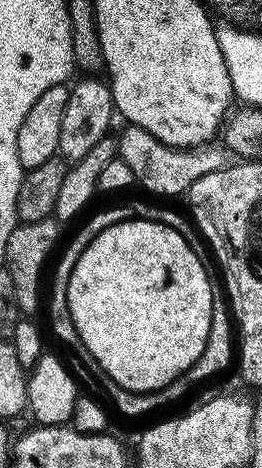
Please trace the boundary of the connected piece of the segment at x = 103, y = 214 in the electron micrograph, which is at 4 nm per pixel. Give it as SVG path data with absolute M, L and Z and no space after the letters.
M135 201L132 205L111 205L108 209L99 209L75 234L71 237L71 242L67 246L62 246L61 252L58 254L59 261L64 265L64 270L71 270L77 263L77 259L81 259L81 255L85 251L85 247L89 247L89 243L93 243L93 239L97 239L97 235L101 235L101 231L105 231L109 227L119 225L123 221L138 219L140 221L156 221L165 227L173 227L173 231L177 231L177 235L181 235L181 239L185 239L185 243L189 243L189 247L193 247L193 251L197 255L197 259L201 259L201 263L205 267L205 271L209 275L209 283L213 291L213 315L211 316L211 326L209 327L209 339L205 343L205 351L201 351L201 355L197 359L197 363L193 363L193 367L189 367L189 371L182 373L177 379L173 379L173 383L169 383L164 389L158 389L155 393L130 393L125 387L121 387L105 372L100 372L98 396L112 410L115 409L123 417L147 417L150 413L155 413L158 409L163 409L166 405L175 405L190 389L198 387L202 381L207 381L210 377L215 377L218 373L223 373L227 368L232 368L233 358L237 353L237 345L233 340L233 314L229 308L227 300L227 287L223 283L223 273L219 269L219 262L215 260L215 254L212 253L210 245L203 240L202 233L195 228L194 224L186 216L183 217L175 209L166 209L163 205L150 205L147 201Z

